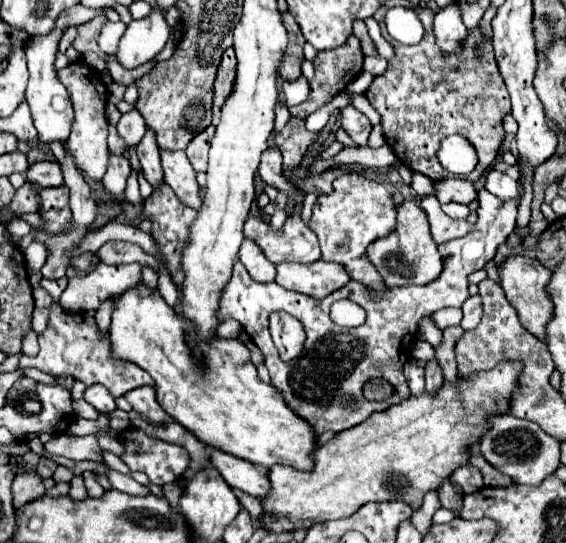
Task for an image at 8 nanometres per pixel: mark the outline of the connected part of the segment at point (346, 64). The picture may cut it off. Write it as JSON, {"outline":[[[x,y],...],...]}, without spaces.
{"outline":[[[350,35],[346,45],[330,51],[318,51],[314,59],[314,79],[310,81],[310,97],[308,101],[288,107],[294,117],[306,119],[312,111],[322,107],[334,95],[344,91],[348,83],[362,71],[362,49],[360,41]]]}

